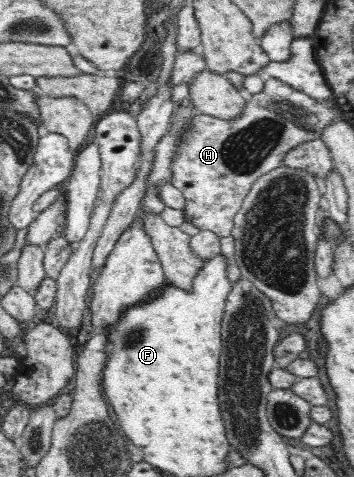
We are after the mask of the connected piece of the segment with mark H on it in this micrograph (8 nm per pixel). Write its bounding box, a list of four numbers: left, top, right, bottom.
[169,77,337,239]

